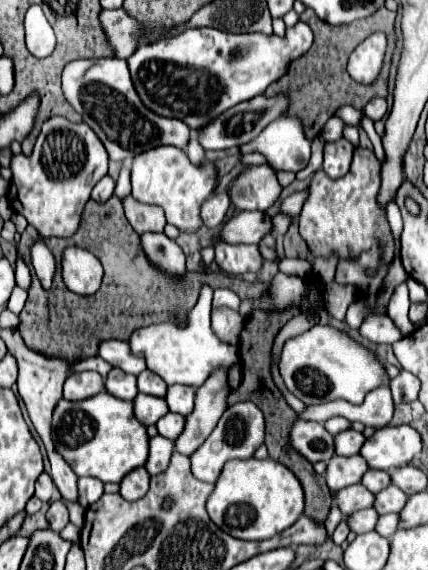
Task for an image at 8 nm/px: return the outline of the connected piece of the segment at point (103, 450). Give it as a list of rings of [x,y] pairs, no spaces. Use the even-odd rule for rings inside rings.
[[[109,392],[79,402],[61,398],[53,410],[53,444],[79,478],[93,476],[103,482],[119,482],[133,468],[143,466],[149,452],[149,436],[133,416],[133,404]]]

